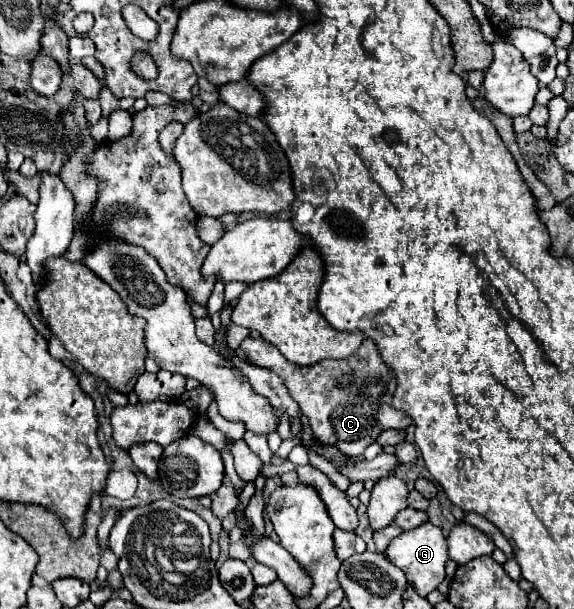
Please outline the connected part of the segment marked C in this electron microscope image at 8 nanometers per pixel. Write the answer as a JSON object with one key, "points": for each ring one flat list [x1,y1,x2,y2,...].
{"points":[[247,336,241,342,241,348,255,366,281,376,289,396,309,418,313,436,317,440,327,440,327,444,335,444,335,448,343,448,347,456,363,456,365,448,373,444,383,430,405,430,413,424,407,412,393,408,391,398,397,386,395,372,383,362,375,342,369,338,365,338,363,344,345,360,321,360,311,366,295,366,263,338]]}

